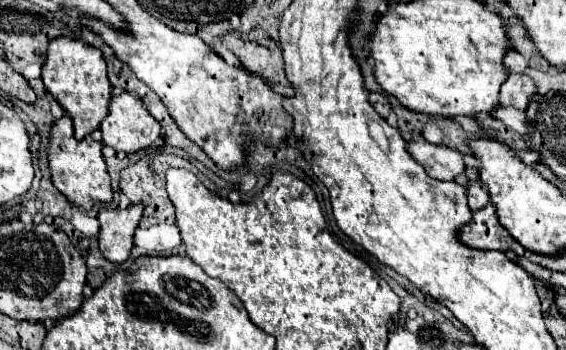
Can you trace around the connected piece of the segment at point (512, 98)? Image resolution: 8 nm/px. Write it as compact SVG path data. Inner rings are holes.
M508 74L508 80L500 88L502 106L514 106L518 110L526 110L532 96L536 94L536 84L526 74Z

